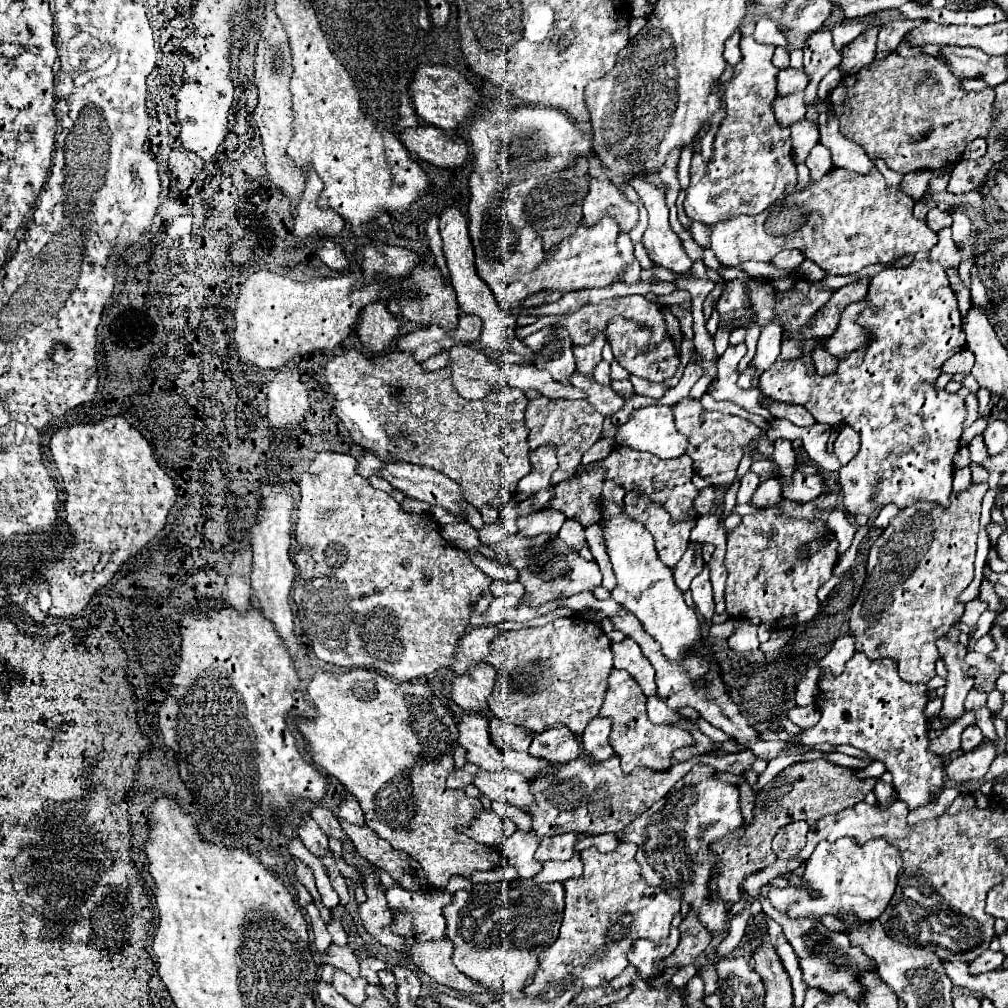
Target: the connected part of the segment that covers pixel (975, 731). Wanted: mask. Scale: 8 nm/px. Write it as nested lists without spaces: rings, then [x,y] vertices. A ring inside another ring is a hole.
[[[972,725],[972,727],[964,729],[964,733],[962,733],[962,749],[964,751],[974,749],[974,747],[978,747],[982,743],[982,739],[984,739],[982,731],[976,725]]]

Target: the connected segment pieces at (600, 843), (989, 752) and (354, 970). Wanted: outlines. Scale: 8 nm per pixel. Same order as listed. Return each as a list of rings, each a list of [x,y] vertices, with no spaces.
[[[605,833],[598,835],[586,835],[584,837],[580,837],[580,839],[576,841],[574,851],[584,851],[584,849],[588,849],[588,847],[598,847],[600,852],[607,853],[614,851],[614,849],[616,849],[616,845],[620,845],[620,839],[616,839],[616,834]]]
[[[982,745],[970,753],[964,753],[956,759],[952,759],[946,767],[946,779],[952,783],[966,783],[966,781],[978,781],[988,773],[990,763],[996,757],[994,745]]]
[[[330,945],[326,949],[326,953],[322,953],[322,963],[328,963],[332,967],[338,967],[342,971],[346,971],[350,977],[360,977],[360,965],[358,965],[358,959],[356,955],[352,953],[352,949],[348,945],[344,947],[338,947],[338,945]]]

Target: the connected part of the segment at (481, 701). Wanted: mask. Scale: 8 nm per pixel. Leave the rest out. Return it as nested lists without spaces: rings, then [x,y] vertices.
[[[474,663],[464,675],[458,675],[452,683],[452,701],[468,711],[478,711],[492,717],[488,707],[488,695],[494,691],[496,671],[488,663]]]

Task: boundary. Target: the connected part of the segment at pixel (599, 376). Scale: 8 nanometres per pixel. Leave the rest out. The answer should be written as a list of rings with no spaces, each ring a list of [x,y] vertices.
[[[600,361],[600,365],[596,365],[596,369],[594,369],[594,379],[598,383],[606,383],[606,385],[610,386],[610,363]]]

